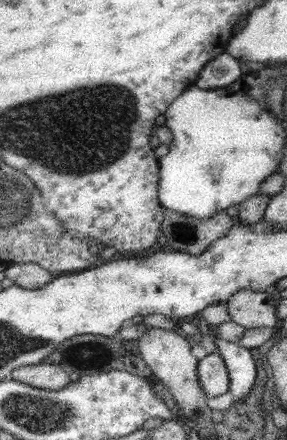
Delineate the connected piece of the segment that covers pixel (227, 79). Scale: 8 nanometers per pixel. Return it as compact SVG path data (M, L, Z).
M224 52L204 67L196 85L205 90L225 88L235 80L239 80L241 74L243 72L241 72L239 60L231 56L231 53Z

